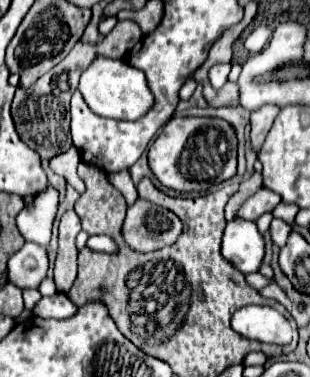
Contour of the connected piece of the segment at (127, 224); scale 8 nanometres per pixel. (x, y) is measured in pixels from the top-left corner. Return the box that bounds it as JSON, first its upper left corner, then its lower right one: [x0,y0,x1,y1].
[124,199,180,251]

